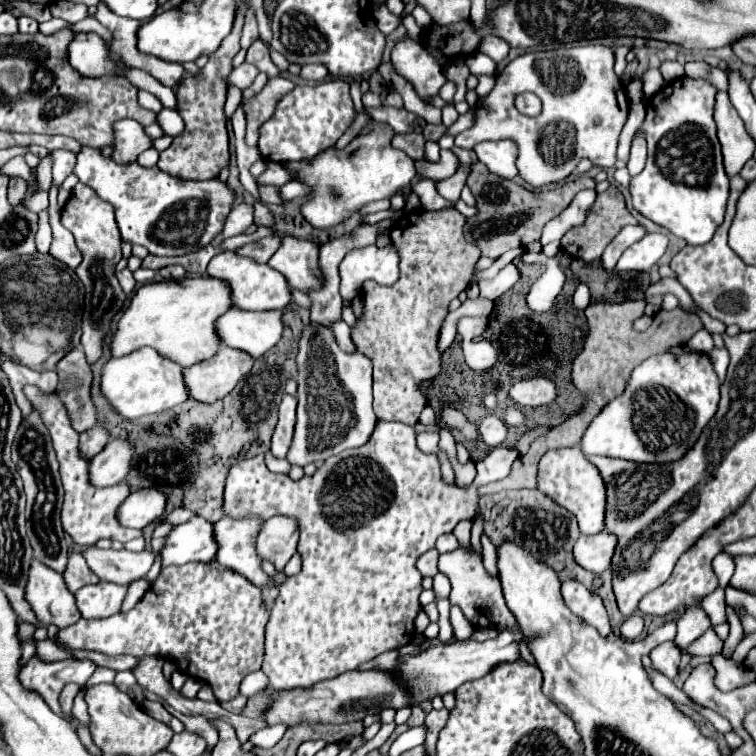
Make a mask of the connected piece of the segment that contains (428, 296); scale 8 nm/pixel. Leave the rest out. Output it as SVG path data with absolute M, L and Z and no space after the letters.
M446 208L438 212L418 210L424 214L404 214L394 228L390 238L394 248L400 254L400 278L394 286L378 286L368 282L362 286L364 316L356 322L352 330L352 340L364 356L372 360L374 366L374 412L382 420L396 420L408 426L416 426L420 412L428 404L427 396L421 390L424 380L432 380L442 372L442 354L438 350L438 334L448 316L448 304L468 286L470 272L474 262L480 258L480 252L474 244L464 238L466 218L456 208Z

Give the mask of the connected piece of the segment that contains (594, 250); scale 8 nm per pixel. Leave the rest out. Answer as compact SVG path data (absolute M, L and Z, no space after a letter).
M610 186L606 192L598 194L596 202L594 202L594 208L590 210L588 214L588 220L584 226L576 228L576 230L570 230L566 232L566 236L562 238L562 250L572 254L572 258L580 258L584 262L592 262L596 258L602 256L604 248L610 244L610 240L622 230L622 226L626 224L634 224L634 216L628 212L626 208L626 200L624 200L624 194L616 188L616 186Z

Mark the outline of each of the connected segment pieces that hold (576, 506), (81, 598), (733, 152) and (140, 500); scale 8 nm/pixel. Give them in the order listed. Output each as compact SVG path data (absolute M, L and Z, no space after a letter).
M562 448L562 450L550 450L542 456L538 464L538 488L550 496L556 504L564 506L578 518L578 526L582 534L598 534L604 530L606 520L606 484L602 480L602 474L590 460L584 456L584 452L574 448Z
M100 582L94 586L80 588L74 596L82 618L90 620L90 618L108 618L112 614L118 614L124 594L126 586Z
M718 92L718 96L716 96L714 120L718 126L718 138L722 144L726 174L734 176L752 158L754 140L746 132L742 118L738 116L736 108L730 104L730 98L726 92Z
M146 488L132 492L118 508L118 520L126 528L144 528L158 522L166 512L168 496L158 488Z

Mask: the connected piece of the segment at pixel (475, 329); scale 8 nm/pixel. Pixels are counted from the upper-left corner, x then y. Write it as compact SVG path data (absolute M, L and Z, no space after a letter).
M488 316L462 319L457 325L457 332L464 340L474 340L484 332L488 325Z

